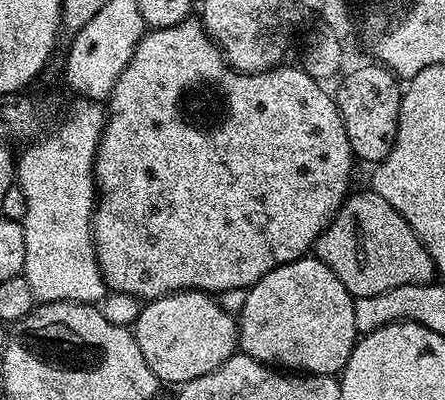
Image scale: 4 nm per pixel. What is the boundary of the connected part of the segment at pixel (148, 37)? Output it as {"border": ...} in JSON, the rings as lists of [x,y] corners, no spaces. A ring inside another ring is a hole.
{"border":[[[190,17],[184,19],[179,25],[171,25],[167,29],[149,29],[144,32],[141,40],[138,41],[134,55],[130,63],[123,69],[121,75],[113,85],[113,91],[107,98],[107,118],[105,128],[101,134],[101,140],[97,146],[97,154],[93,157],[93,177],[95,180],[95,191],[99,198],[95,203],[93,213],[93,248],[97,251],[97,260],[101,266],[101,275],[105,279],[105,286],[110,292],[118,291],[121,295],[130,295],[133,299],[148,301],[150,299],[161,299],[165,295],[173,295],[177,291],[208,291],[218,293],[217,291],[237,291],[248,289],[253,284],[260,281],[271,269],[279,265],[287,265],[296,259],[306,258],[314,250],[317,238],[327,229],[327,225],[335,217],[335,213],[345,204],[347,196],[350,194],[349,178],[353,175],[353,163],[355,156],[351,145],[347,141],[347,129],[343,125],[343,117],[339,113],[336,102],[331,105],[287,105],[287,99],[275,99],[275,85],[259,85],[257,83],[257,74],[247,75],[233,70],[229,66],[224,55],[214,43],[213,38],[205,32],[204,27],[196,18]]]}

